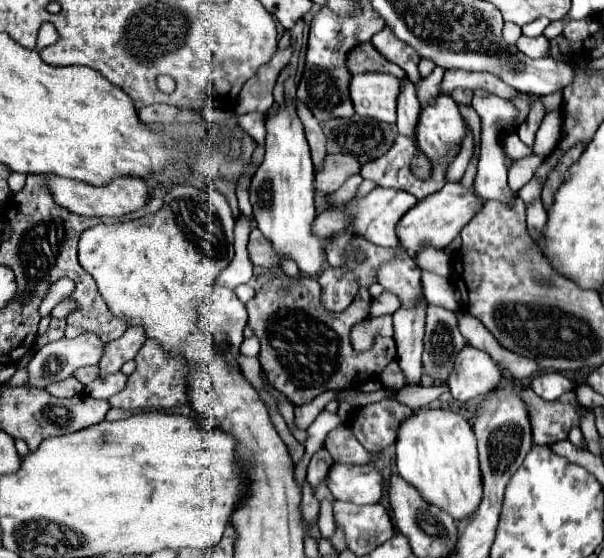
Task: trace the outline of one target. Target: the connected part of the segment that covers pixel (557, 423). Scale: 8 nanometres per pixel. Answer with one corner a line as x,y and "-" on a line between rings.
524,389
522,399
528,405
536,445
554,445
556,441
564,441
572,427
580,427
584,407
578,403
574,391
568,391
554,401
546,401
532,389

